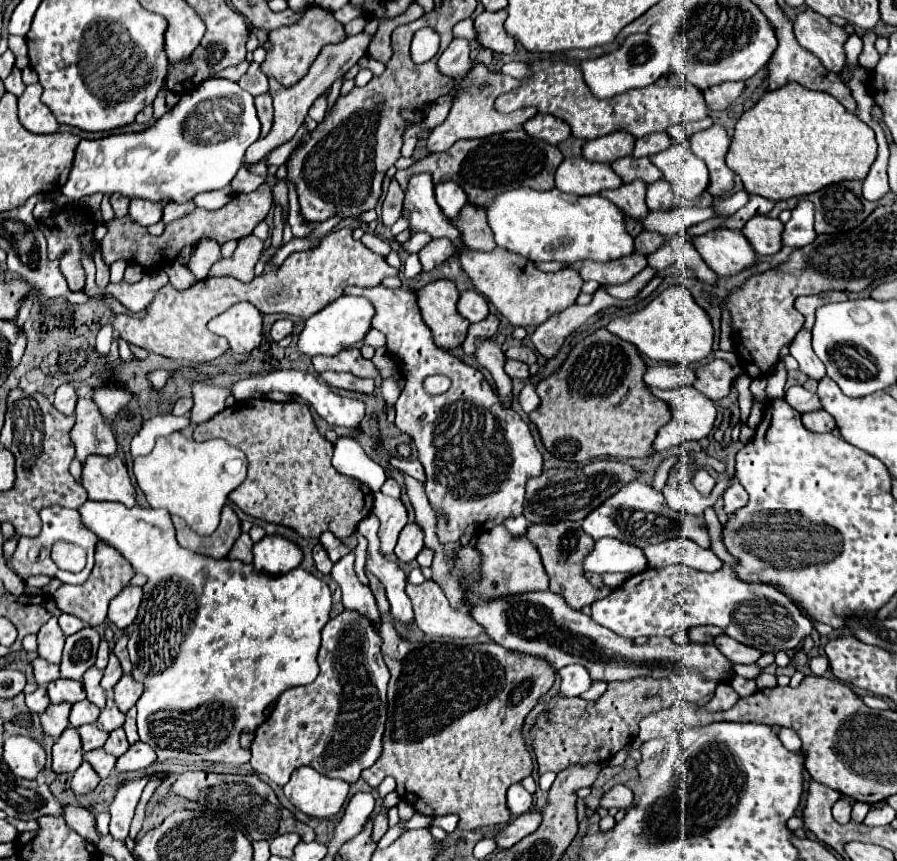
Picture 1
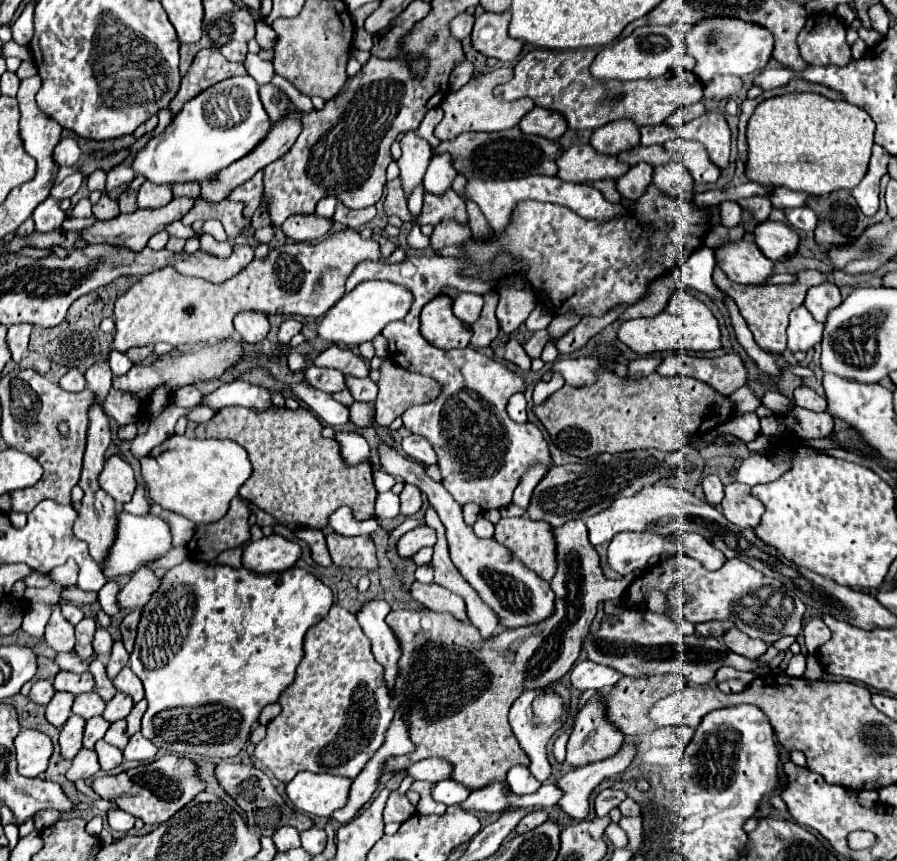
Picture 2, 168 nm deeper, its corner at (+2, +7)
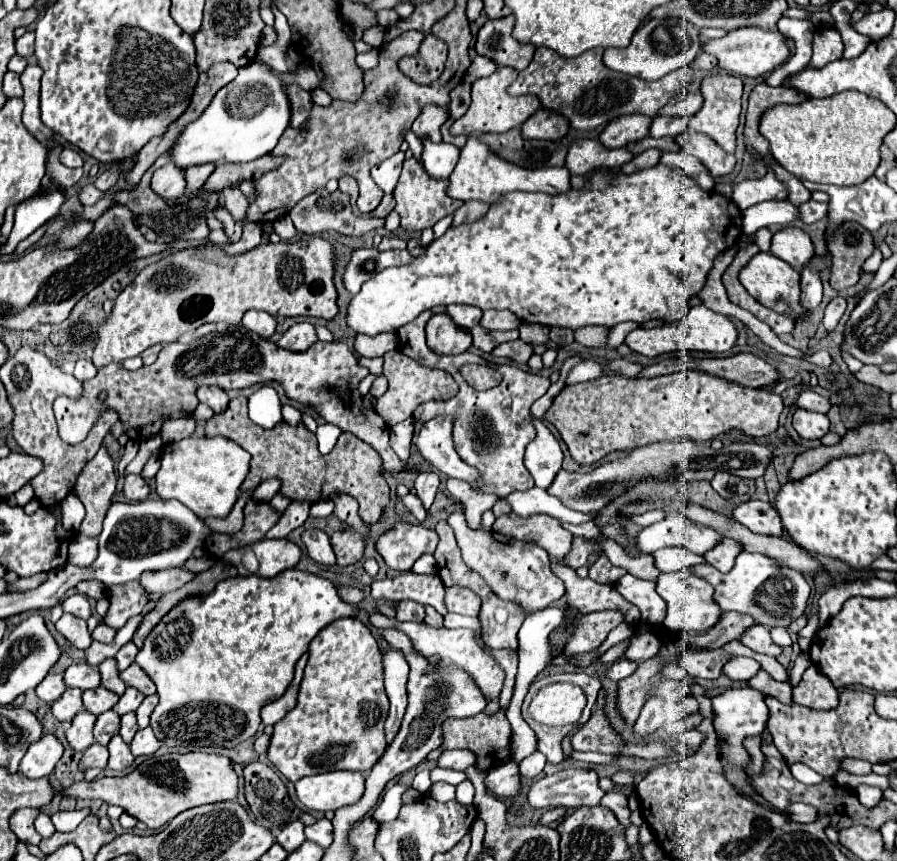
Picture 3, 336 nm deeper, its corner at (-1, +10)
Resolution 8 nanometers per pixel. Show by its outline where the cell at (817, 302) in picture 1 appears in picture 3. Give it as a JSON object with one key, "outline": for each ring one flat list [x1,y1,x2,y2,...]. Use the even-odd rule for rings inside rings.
{"outline":[[841,296,833,298,833,300,827,304,827,308,825,308,825,318,823,318,823,326,825,326,829,332,835,330,835,326,837,326,839,320,841,320,841,316,845,314,845,308,847,308,847,302,845,302,845,298,841,298]]}

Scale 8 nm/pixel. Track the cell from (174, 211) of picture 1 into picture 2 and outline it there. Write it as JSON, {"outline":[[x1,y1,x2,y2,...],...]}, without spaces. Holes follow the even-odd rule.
{"outline":[[178,183,178,185,172,185,172,193,174,193,174,199,178,199,178,197,198,197,200,185,198,183]]}

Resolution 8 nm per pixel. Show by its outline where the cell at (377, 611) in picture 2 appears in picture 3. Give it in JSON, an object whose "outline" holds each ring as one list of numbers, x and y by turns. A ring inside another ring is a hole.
{"outline":[[387,646,383,652,383,666,385,666,385,692,391,702,389,716,385,722,385,736,387,736,387,746,389,746,389,742,393,742,393,738,397,736,397,730,401,728,403,714,407,710,405,684,407,684,409,664,397,650,391,650]]}

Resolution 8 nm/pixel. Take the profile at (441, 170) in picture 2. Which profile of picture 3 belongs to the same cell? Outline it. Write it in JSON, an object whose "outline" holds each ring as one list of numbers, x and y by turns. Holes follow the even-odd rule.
{"outline":[[423,138,423,154,421,162,423,168,429,170,433,178,449,178,459,158,459,148,447,142,431,142,429,138]]}

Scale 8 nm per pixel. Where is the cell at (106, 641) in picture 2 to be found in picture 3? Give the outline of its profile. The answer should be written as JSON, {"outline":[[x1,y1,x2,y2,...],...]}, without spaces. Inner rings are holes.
{"outline":[[99,624,93,630,93,640,97,640,97,642,113,642,113,638,115,638,115,630,109,628,107,624]]}

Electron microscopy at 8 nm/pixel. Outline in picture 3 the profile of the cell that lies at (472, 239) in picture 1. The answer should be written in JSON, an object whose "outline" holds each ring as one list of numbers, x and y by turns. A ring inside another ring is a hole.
{"outline":[[409,158,405,160,403,164,403,172,401,172,401,178,399,178,399,184,393,192,395,200,397,200,397,206,395,206,395,212,401,216,401,228,407,230,407,232,413,232,413,230,425,230,425,228,431,228,437,220,441,220,443,216,449,216,453,214,463,202,461,200,453,200,445,194,449,182,447,180,437,180,437,178,431,178,425,168,421,166,421,162,417,158]]}

